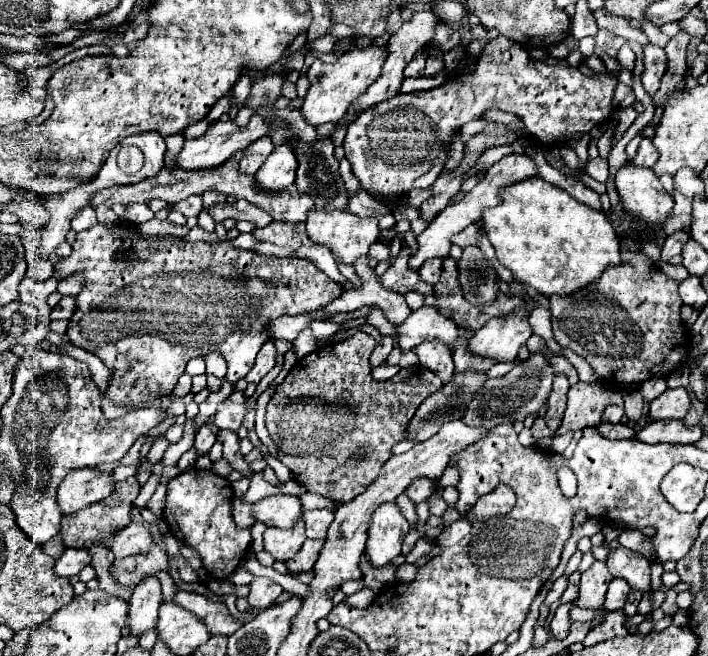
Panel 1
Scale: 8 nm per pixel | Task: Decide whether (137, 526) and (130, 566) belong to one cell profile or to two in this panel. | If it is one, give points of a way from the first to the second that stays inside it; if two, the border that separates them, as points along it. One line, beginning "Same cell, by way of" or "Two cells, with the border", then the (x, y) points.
Two cells, with the border (116, 558), (124, 559), (125, 557), (130, 556), (146, 555), (147, 553), (152, 552), (154, 546), (156, 545)

